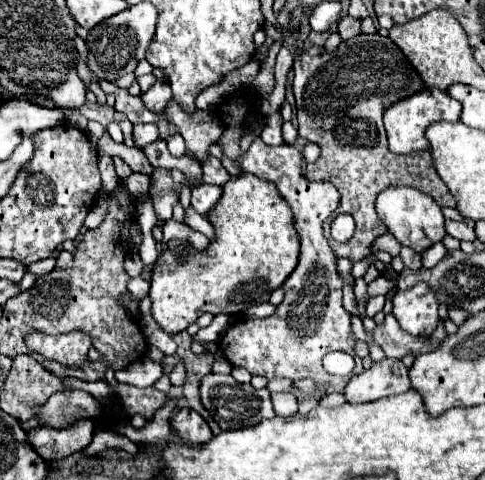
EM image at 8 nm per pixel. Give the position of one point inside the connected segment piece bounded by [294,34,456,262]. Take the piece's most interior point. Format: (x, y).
(340, 96)

